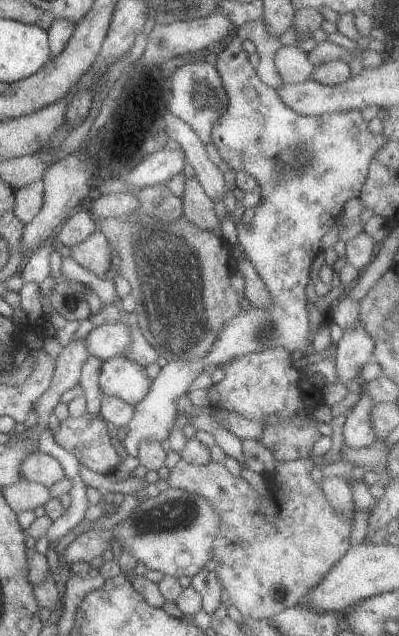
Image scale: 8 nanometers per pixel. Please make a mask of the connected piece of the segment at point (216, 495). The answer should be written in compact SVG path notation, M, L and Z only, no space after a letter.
M295 458L286 462L274 462L274 469L269 473L262 473L263 484L265 484L265 491L263 494L257 494L250 485L243 481L240 476L232 476L226 469L223 463L214 462L210 460L207 463L197 465L188 464L183 460L177 461L173 467L168 469L166 485L167 487L175 487L183 491L192 493L193 495L201 496L204 500L209 502L211 509L217 514L218 528L215 539L212 543L212 553L210 557L212 560L219 561L219 566L213 571L216 573L217 579L223 589L224 599L227 600L228 605L233 605L241 616L246 618L253 618L254 620L265 619L268 620L272 615L283 611L285 608L290 608L297 605L298 601L315 585L324 575L328 573L331 566L347 551L350 546L348 542L348 535L352 523L347 520L342 514L336 514L330 504L327 503L322 488L319 483L315 483L310 478L309 472L313 468L311 460L307 458Z

